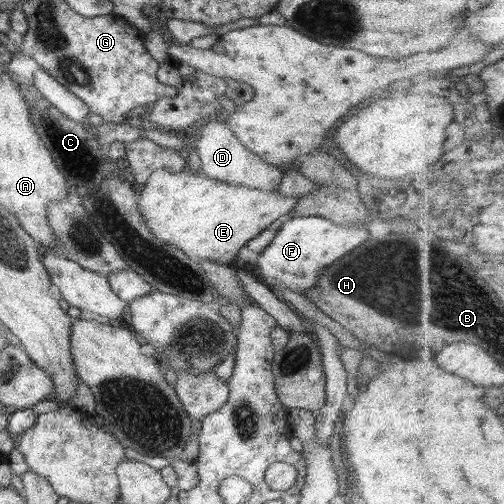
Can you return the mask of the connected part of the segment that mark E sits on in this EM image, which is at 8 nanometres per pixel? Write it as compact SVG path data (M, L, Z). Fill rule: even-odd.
M186 167L178 173L159 169L153 171L145 181L144 189L139 194L138 208L144 225L161 243L174 246L185 256L196 262L215 262L217 264L230 264L235 260L237 251L245 246L248 240L257 236L279 217L287 216L294 207L297 198L283 196L278 191L257 190L246 186L233 186L226 182L219 182L207 178L203 174L191 173Z

